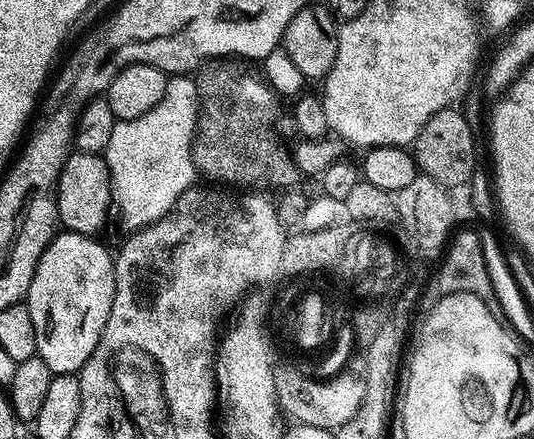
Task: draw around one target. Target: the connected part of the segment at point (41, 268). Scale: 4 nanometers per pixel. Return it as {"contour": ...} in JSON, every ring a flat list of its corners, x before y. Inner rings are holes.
{"contour":[[58,232,38,259,35,275,31,279,27,306,37,340,36,356,41,357,55,375,73,375,85,366,91,351,95,351,99,343,99,335,103,335,107,315,111,315,111,303,115,295,114,258,97,240,96,236,84,233]]}

